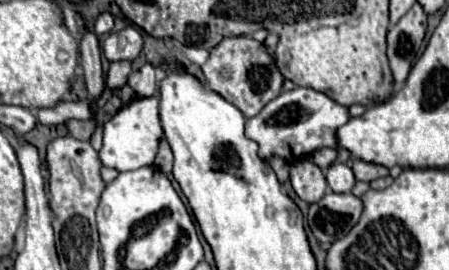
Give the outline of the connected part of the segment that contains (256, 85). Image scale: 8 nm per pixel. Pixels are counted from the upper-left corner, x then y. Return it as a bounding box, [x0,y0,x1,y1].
[201,37,283,117]

